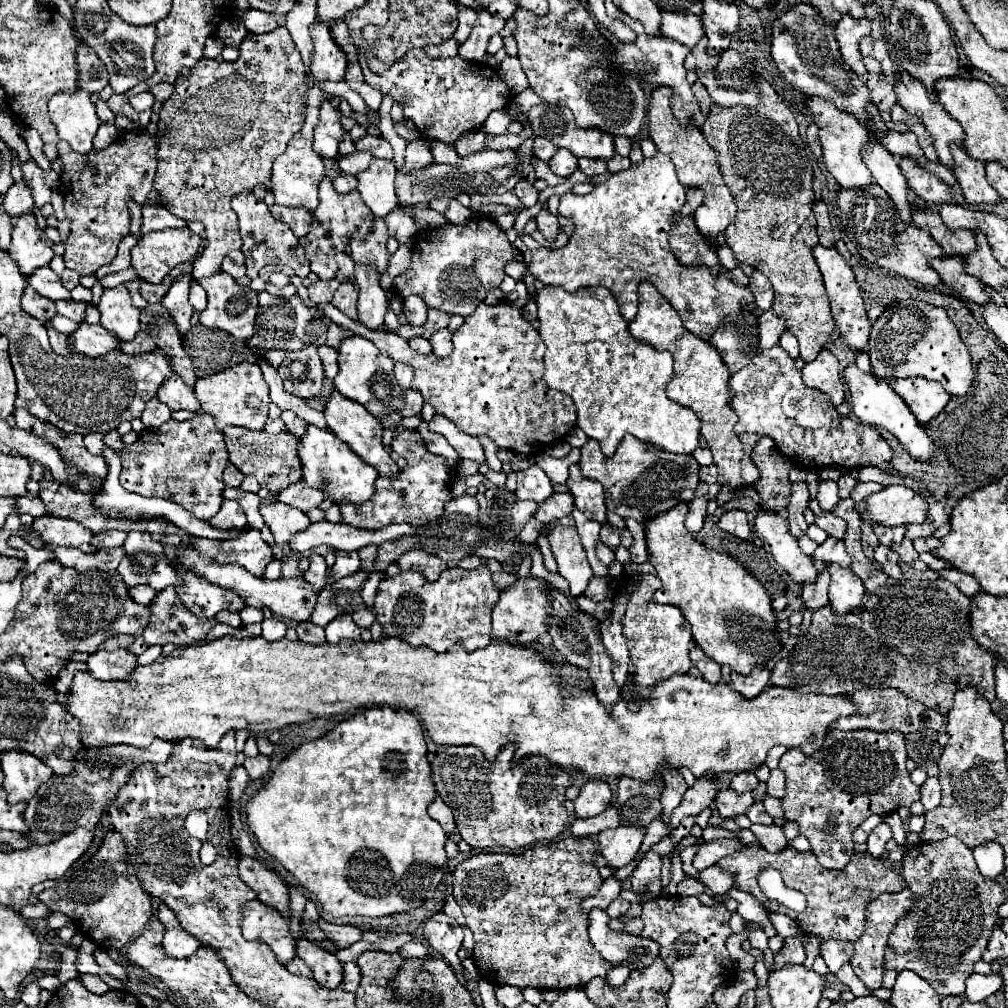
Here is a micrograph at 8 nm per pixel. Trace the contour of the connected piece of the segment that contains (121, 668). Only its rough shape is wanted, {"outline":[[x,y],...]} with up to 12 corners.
{"outline":[[127,649],[99,650],[87,660],[101,681],[129,681],[137,655]]}

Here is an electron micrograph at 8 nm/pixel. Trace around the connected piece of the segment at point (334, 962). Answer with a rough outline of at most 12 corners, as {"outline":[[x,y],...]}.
{"outline":[[299,939],[295,953],[325,989],[343,981],[343,965],[313,941]]}

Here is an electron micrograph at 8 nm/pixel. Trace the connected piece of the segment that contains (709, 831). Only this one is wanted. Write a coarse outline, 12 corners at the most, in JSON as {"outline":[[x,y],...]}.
{"outline":[[707,825],[703,829],[703,841],[733,837],[721,825]]}

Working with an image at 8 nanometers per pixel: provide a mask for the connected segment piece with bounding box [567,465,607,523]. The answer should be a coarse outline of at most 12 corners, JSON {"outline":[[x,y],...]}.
{"outline":[[571,465],[567,487],[575,507],[597,523],[605,517],[601,483]]}

